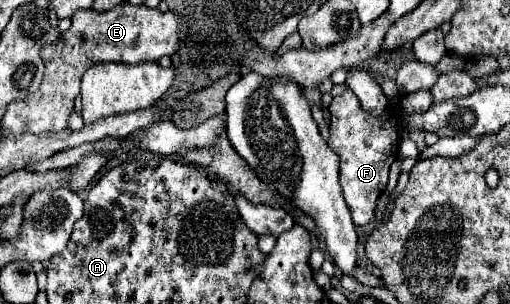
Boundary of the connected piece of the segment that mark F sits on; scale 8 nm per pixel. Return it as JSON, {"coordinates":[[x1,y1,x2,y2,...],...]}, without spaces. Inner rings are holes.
{"coordinates":[[345,88,345,92,341,96,335,96,331,106,329,106,329,112,331,112,331,122,329,122,329,148,337,152,339,160,341,160,341,166,339,166,339,184,343,188,343,196,345,196,345,202,351,210,351,216,353,216,353,222,355,226,363,226,367,224,373,214,375,214,375,202,377,198,385,192,387,188,387,174,389,174,389,166,397,160,397,146,399,146,399,126,397,122,377,122,377,116,371,116,367,114,361,106,359,106,359,100,357,96]]}

